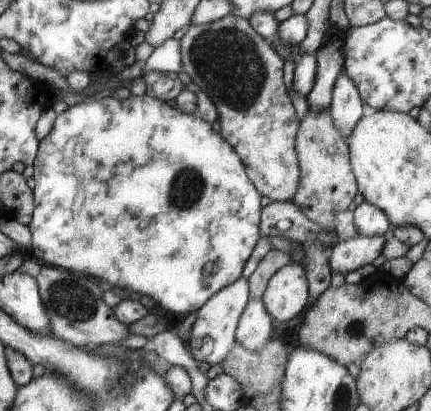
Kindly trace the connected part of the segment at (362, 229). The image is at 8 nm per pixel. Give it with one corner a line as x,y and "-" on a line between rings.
363,201
352,212
353,229
357,229
357,236
377,236
390,232
392,229
389,219
381,209

